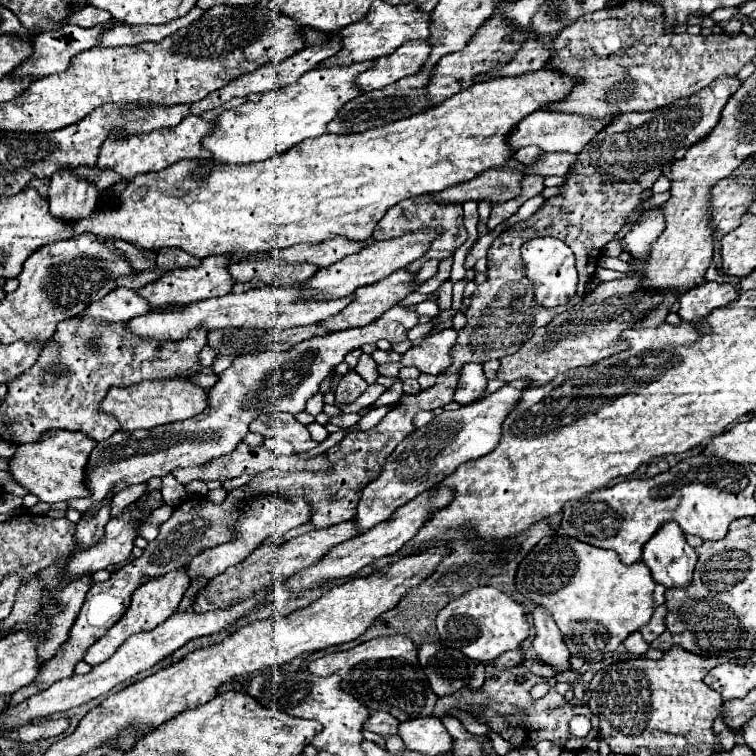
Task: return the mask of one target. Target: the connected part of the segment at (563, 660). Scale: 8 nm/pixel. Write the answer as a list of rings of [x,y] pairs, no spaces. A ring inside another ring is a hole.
[[[536,607],[532,611],[532,617],[534,617],[534,627],[536,627],[534,649],[538,653],[538,659],[560,671],[570,669],[570,663],[568,663],[570,651],[564,643],[560,629],[556,627],[550,611],[544,611],[544,607]]]

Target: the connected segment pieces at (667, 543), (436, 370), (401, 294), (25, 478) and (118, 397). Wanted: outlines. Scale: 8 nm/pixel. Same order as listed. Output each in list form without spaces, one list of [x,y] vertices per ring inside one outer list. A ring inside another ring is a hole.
[[[672,521],[644,545],[642,561],[650,567],[656,583],[664,587],[686,587],[698,561],[696,551],[686,543],[682,529]]]
[[[442,329],[430,337],[426,337],[422,343],[414,345],[410,351],[404,353],[402,361],[398,363],[388,363],[388,365],[378,365],[378,373],[384,377],[398,377],[398,371],[402,367],[418,367],[422,373],[430,375],[440,375],[444,373],[450,363],[450,349],[456,345],[456,329]]]
[[[406,269],[394,271],[386,279],[380,279],[380,283],[360,287],[356,291],[356,299],[338,315],[326,319],[322,325],[328,331],[342,331],[350,327],[370,325],[382,313],[398,305],[414,291],[416,291],[416,275],[412,275]]]
[[[60,429],[48,431],[38,443],[16,447],[16,455],[10,461],[12,477],[30,493],[34,493],[40,501],[46,503],[84,497],[88,495],[88,489],[84,487],[84,467],[88,463],[88,455],[92,453],[94,445],[96,441],[84,433],[72,433]]]
[[[164,379],[164,381],[144,381],[130,387],[112,387],[102,401],[102,411],[114,415],[122,431],[152,429],[158,425],[190,419],[208,407],[208,391],[192,383],[190,379]]]

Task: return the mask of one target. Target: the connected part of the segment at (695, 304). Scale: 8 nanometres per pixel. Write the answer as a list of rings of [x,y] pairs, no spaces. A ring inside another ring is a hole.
[[[704,283],[698,287],[692,287],[690,291],[686,291],[684,295],[680,295],[680,319],[688,321],[692,325],[702,323],[702,319],[718,309],[718,307],[726,307],[728,303],[738,299],[738,291],[734,285],[730,283]]]

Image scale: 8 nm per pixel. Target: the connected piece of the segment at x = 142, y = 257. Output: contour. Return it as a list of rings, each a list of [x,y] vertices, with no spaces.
[[[116,241],[114,243],[118,251],[124,253],[126,261],[136,269],[136,271],[148,271],[152,267],[156,267],[154,259],[156,259],[156,253],[148,253],[148,251],[142,251],[142,249],[136,249],[134,245],[126,243],[126,241]]]

